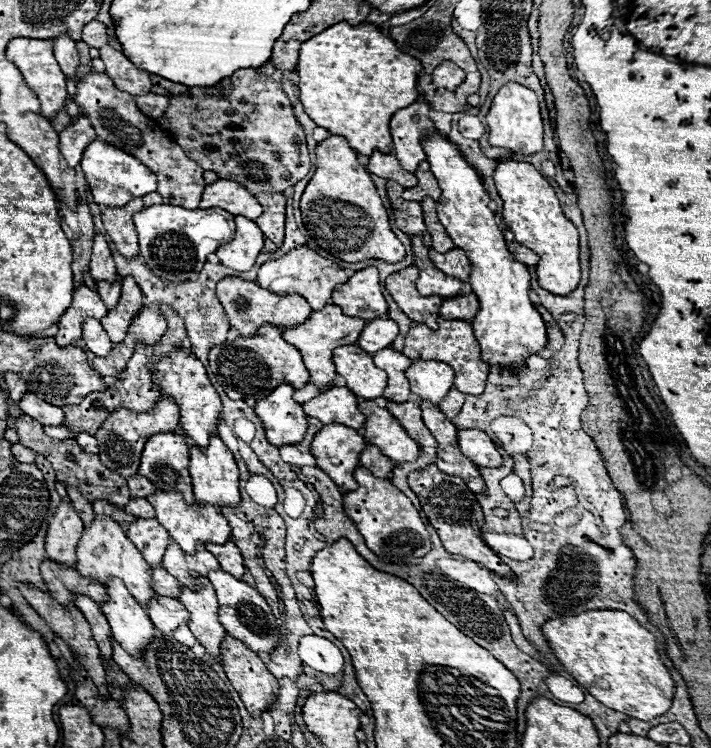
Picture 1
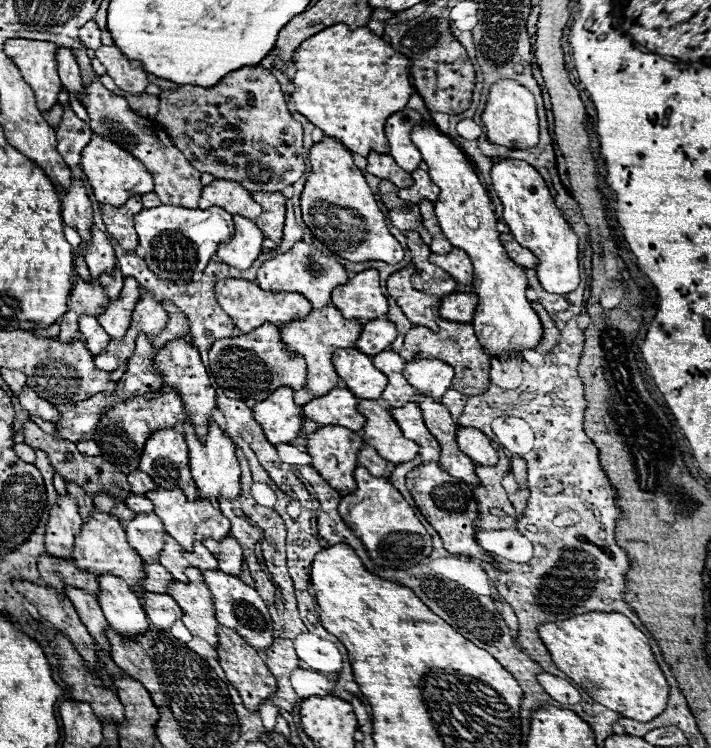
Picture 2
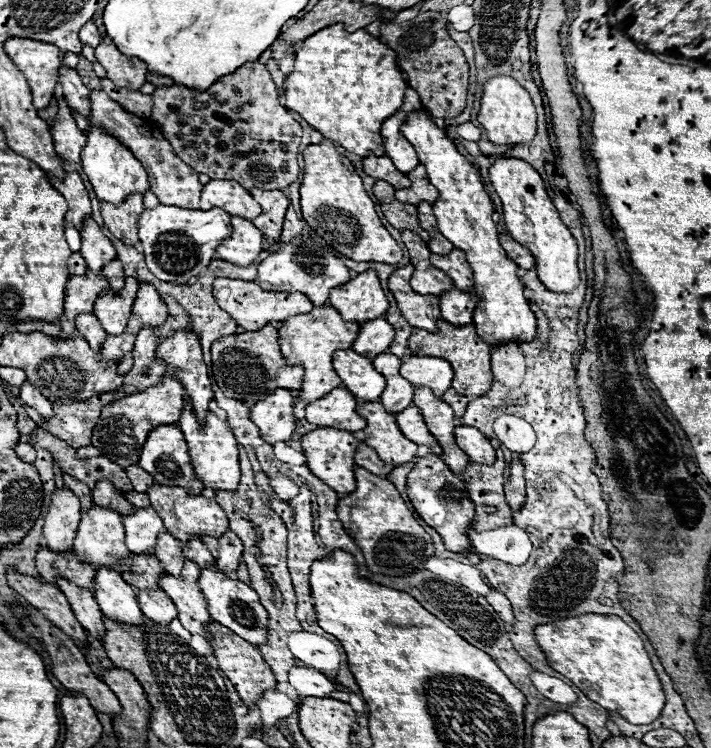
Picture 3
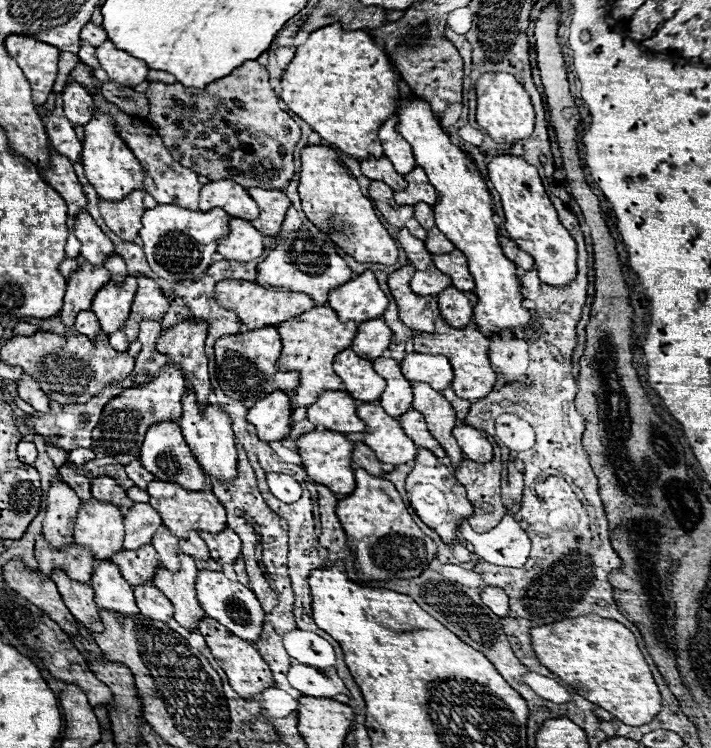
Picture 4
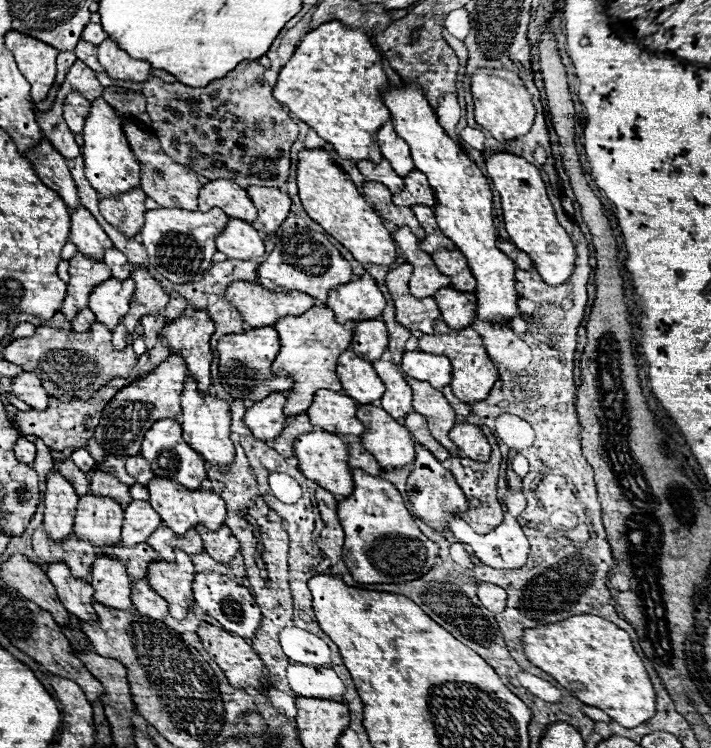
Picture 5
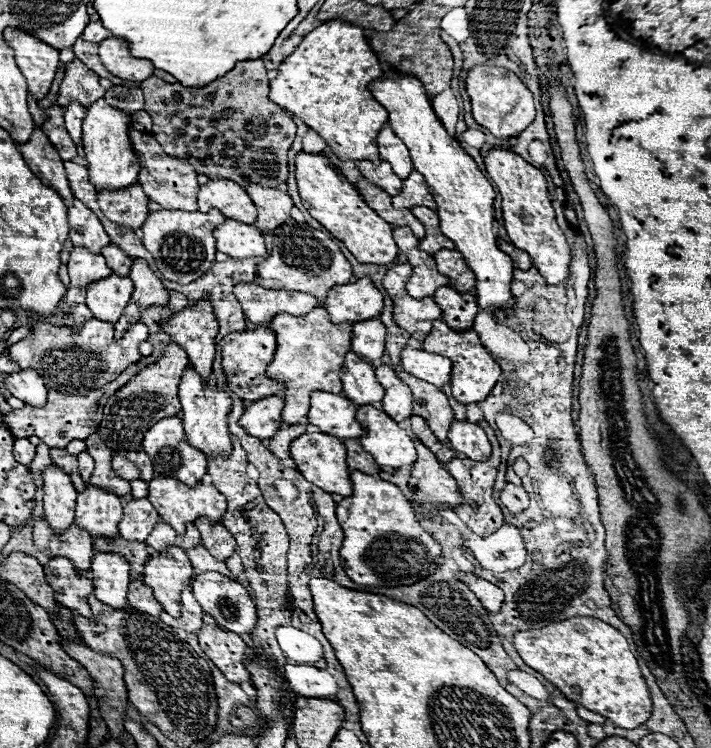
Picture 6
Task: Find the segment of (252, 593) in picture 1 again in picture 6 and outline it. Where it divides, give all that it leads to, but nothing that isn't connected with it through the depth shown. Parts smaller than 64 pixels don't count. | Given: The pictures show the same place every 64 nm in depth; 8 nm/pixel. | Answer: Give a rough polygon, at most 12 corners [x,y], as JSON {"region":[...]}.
{"region":[[220,572],[194,578],[194,596],[222,628],[250,634],[252,598]]}

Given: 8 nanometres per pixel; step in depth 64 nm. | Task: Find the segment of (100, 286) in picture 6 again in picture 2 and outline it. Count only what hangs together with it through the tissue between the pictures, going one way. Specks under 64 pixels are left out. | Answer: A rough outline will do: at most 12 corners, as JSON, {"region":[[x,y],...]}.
{"region":[[134,278],[124,280],[116,300],[104,306],[98,322],[110,338],[122,338],[140,298]]}

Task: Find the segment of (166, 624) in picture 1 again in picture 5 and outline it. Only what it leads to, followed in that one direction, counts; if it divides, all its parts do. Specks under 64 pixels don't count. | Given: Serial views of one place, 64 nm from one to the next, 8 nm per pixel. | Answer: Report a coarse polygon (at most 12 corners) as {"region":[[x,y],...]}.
{"region":[[146,580],[132,584],[138,612],[154,620],[168,614],[168,604]]}

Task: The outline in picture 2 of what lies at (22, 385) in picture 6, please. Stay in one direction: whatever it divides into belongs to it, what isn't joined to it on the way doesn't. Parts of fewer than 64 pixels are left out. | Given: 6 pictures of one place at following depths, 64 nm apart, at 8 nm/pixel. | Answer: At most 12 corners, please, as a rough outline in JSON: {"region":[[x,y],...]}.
{"region":[[24,386],[18,400],[32,416],[56,422],[58,410],[32,388]]}

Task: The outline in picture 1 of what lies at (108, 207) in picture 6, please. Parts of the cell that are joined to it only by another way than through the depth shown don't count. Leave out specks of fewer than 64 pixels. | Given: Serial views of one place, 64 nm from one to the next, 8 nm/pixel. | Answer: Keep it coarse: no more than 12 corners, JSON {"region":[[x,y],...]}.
{"region":[[142,198],[122,208],[104,208],[102,222],[118,252],[138,256],[132,216],[144,208]]}

